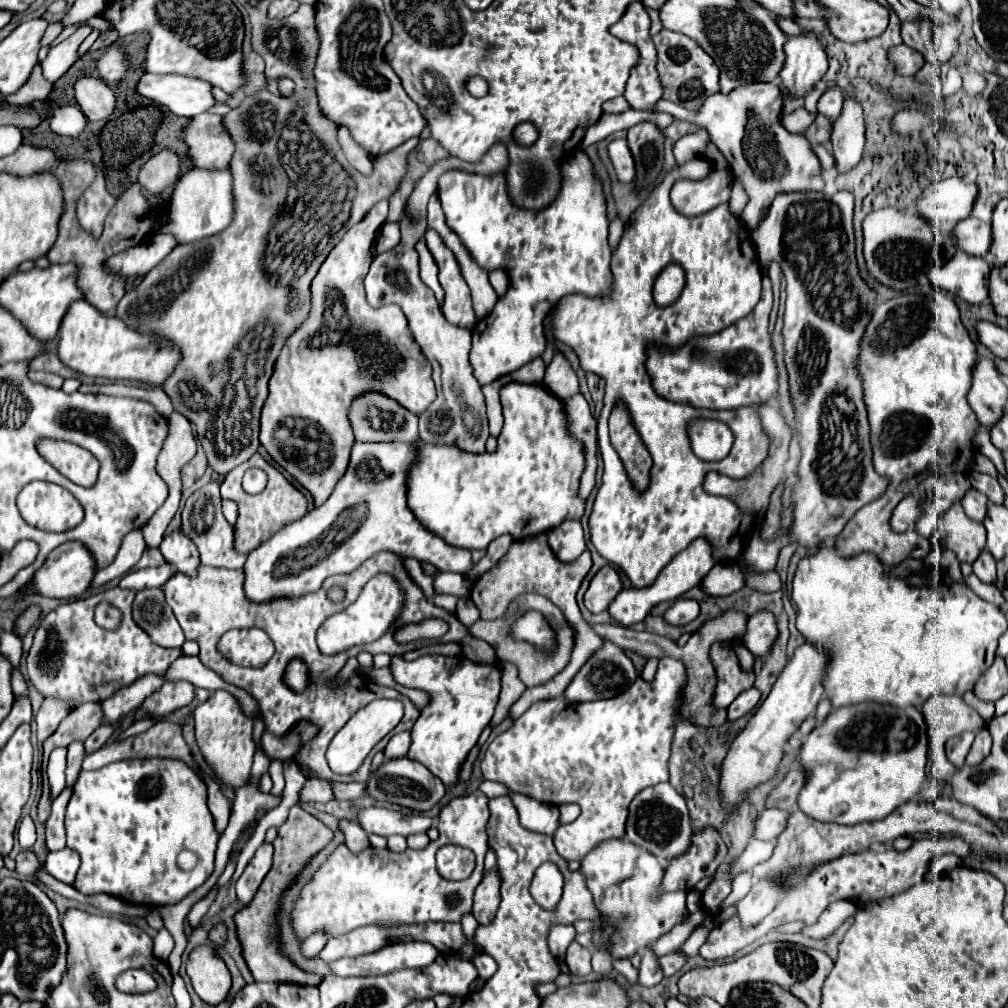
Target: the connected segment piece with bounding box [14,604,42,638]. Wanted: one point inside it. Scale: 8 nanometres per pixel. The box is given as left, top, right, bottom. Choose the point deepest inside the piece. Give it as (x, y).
(30, 616)

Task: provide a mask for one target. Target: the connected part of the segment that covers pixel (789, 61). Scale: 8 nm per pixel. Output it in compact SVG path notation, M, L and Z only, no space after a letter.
M804 30L784 44L786 62L780 72L782 84L792 96L806 96L828 68L826 52L814 32Z

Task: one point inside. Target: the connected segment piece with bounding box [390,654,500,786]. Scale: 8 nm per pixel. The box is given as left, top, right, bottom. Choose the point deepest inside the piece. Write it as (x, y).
(463, 695)

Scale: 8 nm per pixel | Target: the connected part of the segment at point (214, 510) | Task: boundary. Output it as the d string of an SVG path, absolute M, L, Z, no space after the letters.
M208 482L202 490L194 492L190 496L190 504L186 500L186 506L182 510L182 530L198 546L200 560L204 564L208 564L208 566L226 566L226 568L242 568L244 566L244 560L248 556L242 554L242 552L236 552L234 526L222 514L222 498L220 498L216 482Z

